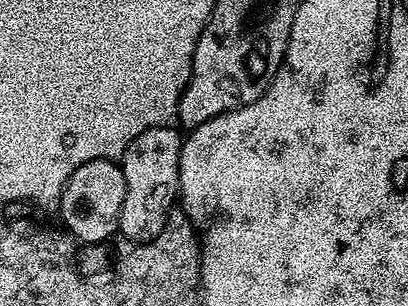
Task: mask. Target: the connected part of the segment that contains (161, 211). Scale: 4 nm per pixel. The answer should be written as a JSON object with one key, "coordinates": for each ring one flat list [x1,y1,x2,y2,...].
{"coordinates":[[156,124,153,129,140,131,121,156,120,166,124,173,126,195,120,211,118,232,128,242,148,243,163,231,167,223,168,213,174,208,179,185,179,159,182,147,182,134,173,129,174,126]]}

